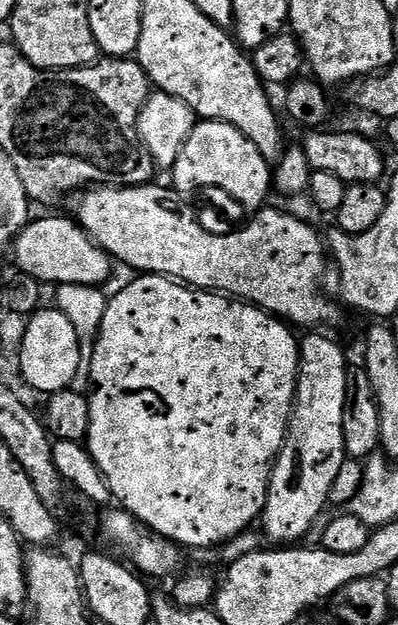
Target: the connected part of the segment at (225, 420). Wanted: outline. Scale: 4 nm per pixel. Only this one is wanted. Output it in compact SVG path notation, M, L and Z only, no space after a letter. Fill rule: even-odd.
M139 275L136 278L116 297L112 296L108 300L105 319L99 328L92 359L89 431L85 448L107 480L112 498L143 522L152 533L168 537L180 547L188 545L191 549L207 549L210 545L219 545L222 541L245 532L254 521L256 524L263 516L271 470L287 440L287 422L291 420L295 404L300 342L297 337L295 341L294 335L290 333L292 330L280 318L272 317L256 305L248 305L245 301L232 299L215 291L193 289L170 277Z

